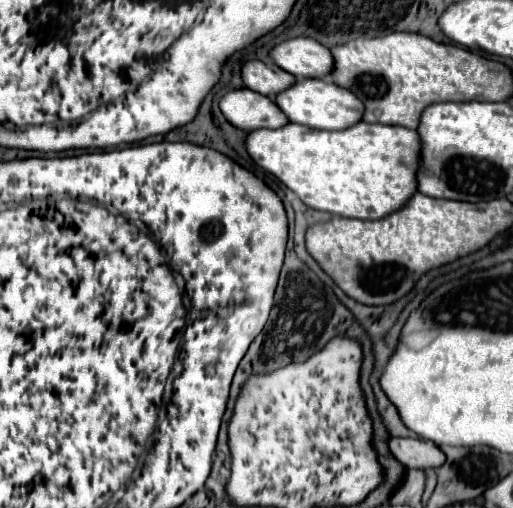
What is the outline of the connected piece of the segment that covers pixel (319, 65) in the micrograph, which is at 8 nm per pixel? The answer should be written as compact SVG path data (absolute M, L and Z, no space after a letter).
M292 38L272 50L276 64L296 78L326 78L334 70L332 52L314 38Z

